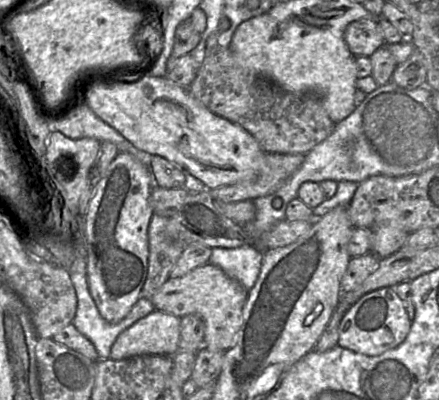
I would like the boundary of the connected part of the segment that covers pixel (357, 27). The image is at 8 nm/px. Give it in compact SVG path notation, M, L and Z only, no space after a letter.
M367 18L351 22L344 32L344 40L354 56L367 57L386 43L378 19Z

